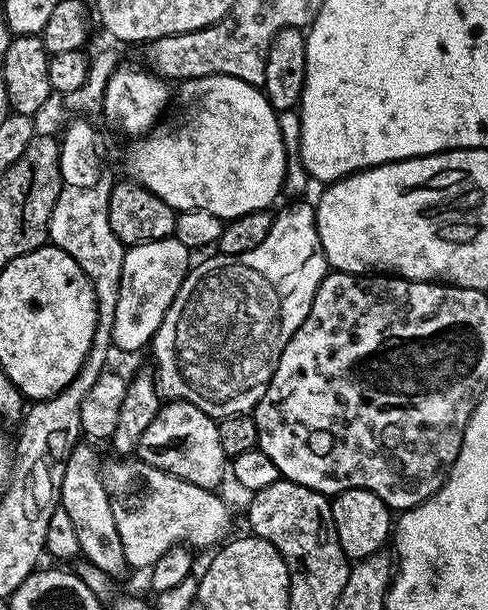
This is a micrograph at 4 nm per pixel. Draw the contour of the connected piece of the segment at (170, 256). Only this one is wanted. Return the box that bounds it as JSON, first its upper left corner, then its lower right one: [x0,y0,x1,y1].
[112,237,190,351]

